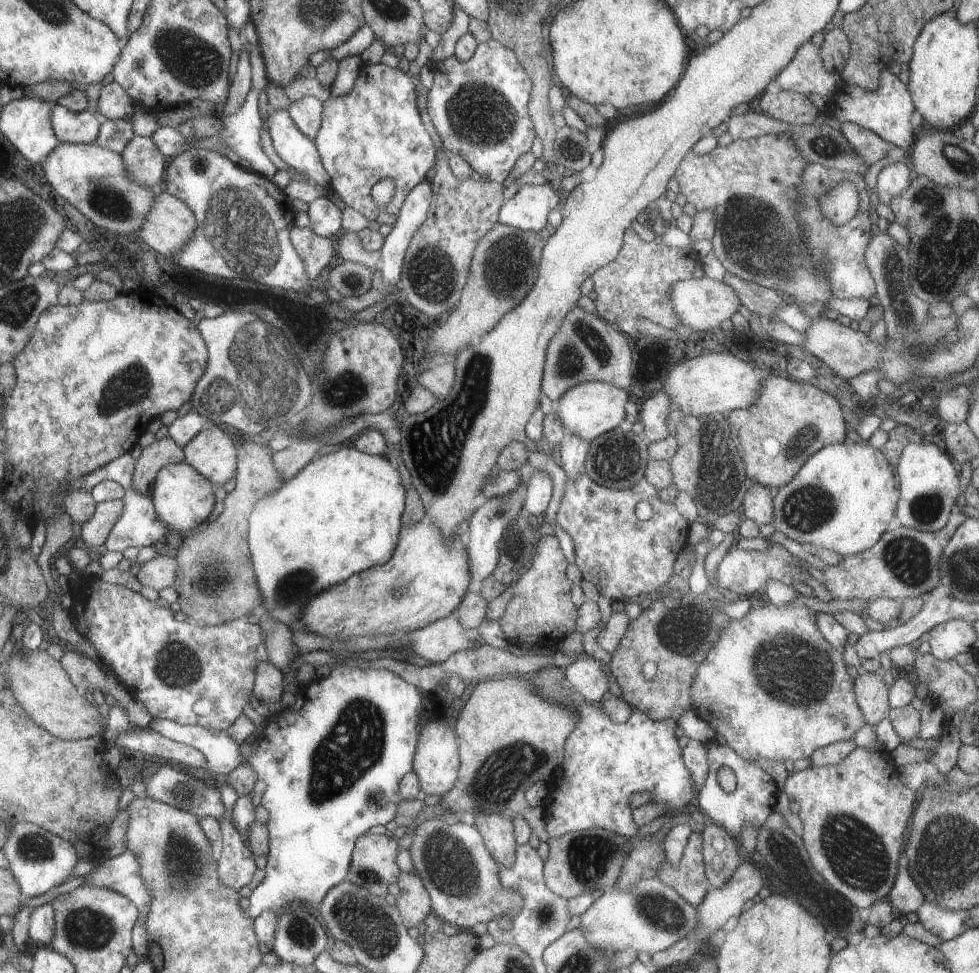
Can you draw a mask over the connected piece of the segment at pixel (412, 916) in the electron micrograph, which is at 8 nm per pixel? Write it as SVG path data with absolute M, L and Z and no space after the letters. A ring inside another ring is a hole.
M414 871L404 872L398 880L398 886L400 896L396 898L395 906L399 910L399 916L403 918L408 929L418 927L433 913L423 880Z

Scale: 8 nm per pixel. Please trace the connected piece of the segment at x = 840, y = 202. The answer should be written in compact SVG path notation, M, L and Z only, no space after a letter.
M850 180L838 184L830 192L822 194L818 200L822 214L836 226L843 226L846 222L850 222L858 212L859 203L859 192Z

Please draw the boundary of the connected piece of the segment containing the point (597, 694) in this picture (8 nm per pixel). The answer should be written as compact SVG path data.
M585 652L581 659L564 668L564 680L570 690L580 694L590 704L601 703L604 694L610 690L608 672L602 668L601 662L586 659Z

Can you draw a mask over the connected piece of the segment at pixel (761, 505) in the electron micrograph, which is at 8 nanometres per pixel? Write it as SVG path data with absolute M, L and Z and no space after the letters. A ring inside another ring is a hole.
M771 374L760 388L760 398L756 400L756 404L752 404L750 408L733 411L726 418L738 454L744 460L745 474L754 482L744 496L741 510L745 519L756 522L758 526L770 525L774 520L774 504L770 489L787 486L803 469L804 464L816 455L816 452L828 445L844 443L848 432L842 418L840 404L830 394L818 390L815 385L808 384L806 381L792 381Z

